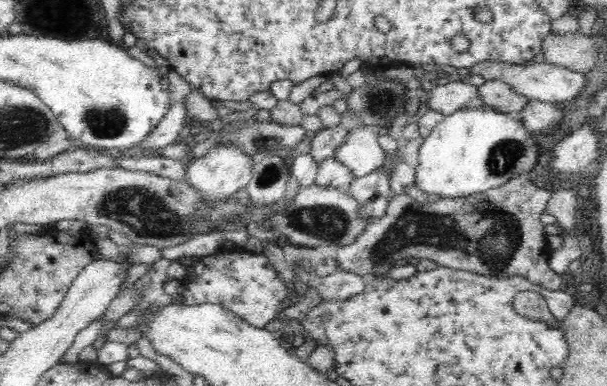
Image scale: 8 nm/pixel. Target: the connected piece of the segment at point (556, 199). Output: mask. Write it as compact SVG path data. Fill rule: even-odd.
M571 189L553 190L544 213L553 215L562 227L562 233L567 233L575 225L575 216L580 213L580 203L577 201L577 193Z

